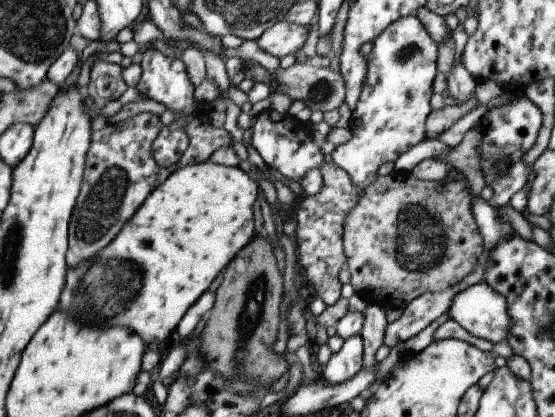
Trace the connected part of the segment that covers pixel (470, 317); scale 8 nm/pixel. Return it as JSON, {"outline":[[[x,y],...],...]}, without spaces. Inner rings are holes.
{"outline":[[[483,282],[457,292],[446,313],[465,331],[490,341],[492,345],[506,341],[509,314],[505,300]]]}

